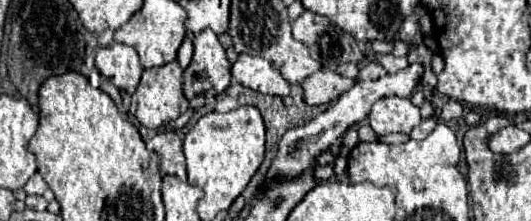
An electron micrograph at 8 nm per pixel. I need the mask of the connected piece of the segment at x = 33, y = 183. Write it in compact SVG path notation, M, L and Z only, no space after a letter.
M35 173L35 175L27 181L27 185L25 185L23 189L25 189L25 193L27 193L27 195L41 195L41 197L45 197L47 201L51 201L51 199L53 199L53 193L49 191L47 183L43 181L43 177L41 177L39 173Z

